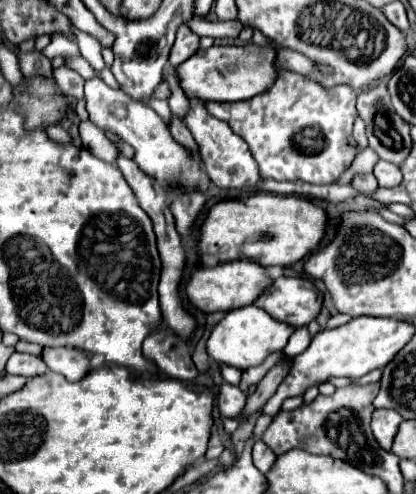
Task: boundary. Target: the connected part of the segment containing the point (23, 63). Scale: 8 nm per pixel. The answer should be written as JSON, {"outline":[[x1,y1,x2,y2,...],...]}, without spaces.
{"outline":[[34,51,34,53,20,53,18,55,20,59,20,67,22,67,22,73,24,75,30,75,30,77,52,77,52,63,50,59,46,59,44,55,40,55,40,51]]}

